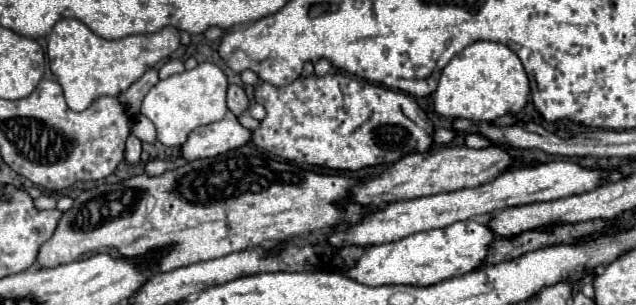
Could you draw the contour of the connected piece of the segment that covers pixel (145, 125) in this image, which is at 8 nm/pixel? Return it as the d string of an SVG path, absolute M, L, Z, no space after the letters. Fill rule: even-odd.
M137 115L135 119L133 119L133 129L131 129L131 133L135 135L135 137L139 137L141 141L145 141L145 143L153 143L157 137L155 137L155 125L147 119L147 117L143 117L143 115Z

